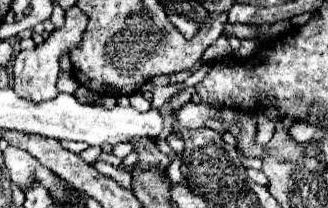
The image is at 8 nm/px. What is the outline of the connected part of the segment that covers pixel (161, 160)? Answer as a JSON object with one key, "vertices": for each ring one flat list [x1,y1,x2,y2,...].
{"vertices":[[131,138,131,144,133,144,133,152,139,154,137,162,133,164,133,170,135,170,135,166,143,166,143,170,147,170,147,166,155,166,157,170,163,170,163,174,167,174,167,166,171,164,171,158,165,156,165,154,161,154,159,148,149,138]]}

